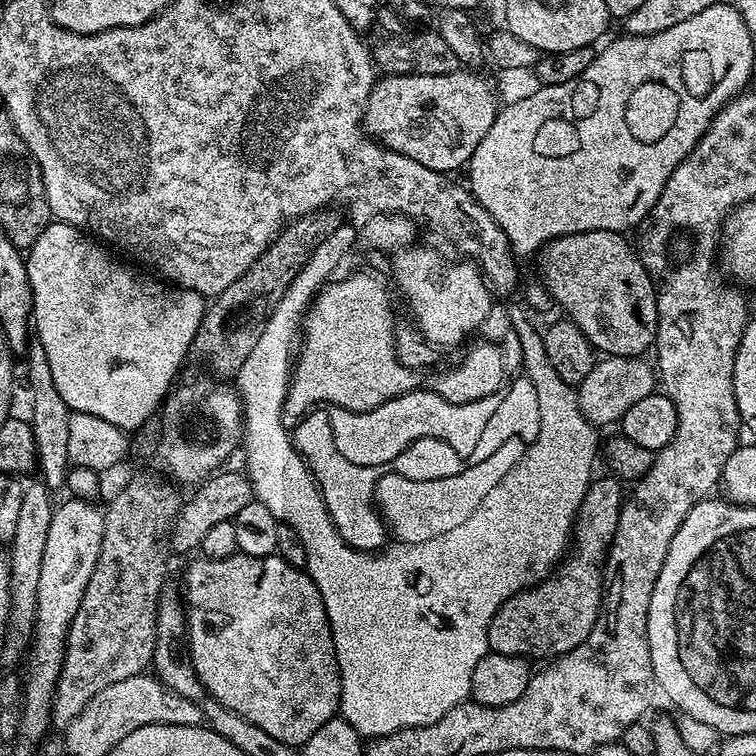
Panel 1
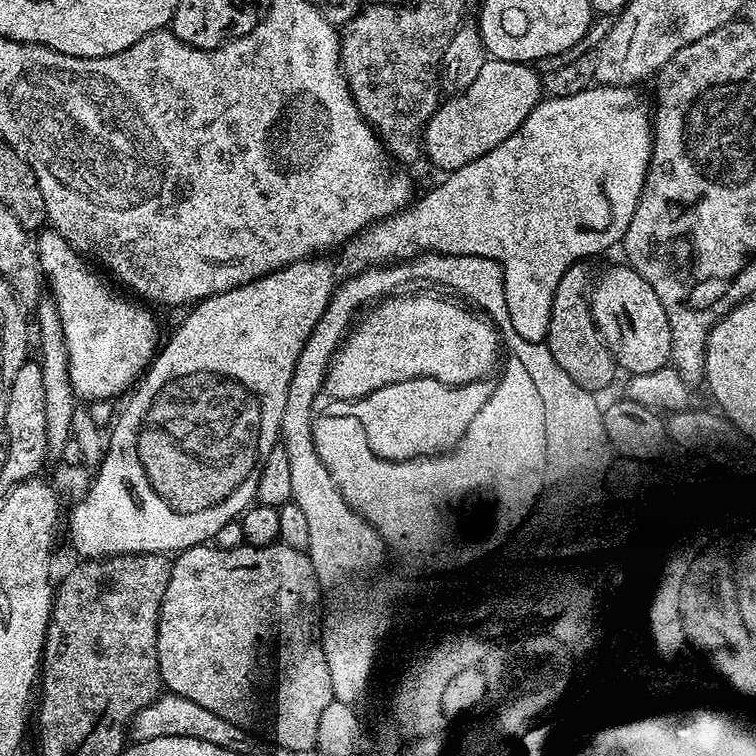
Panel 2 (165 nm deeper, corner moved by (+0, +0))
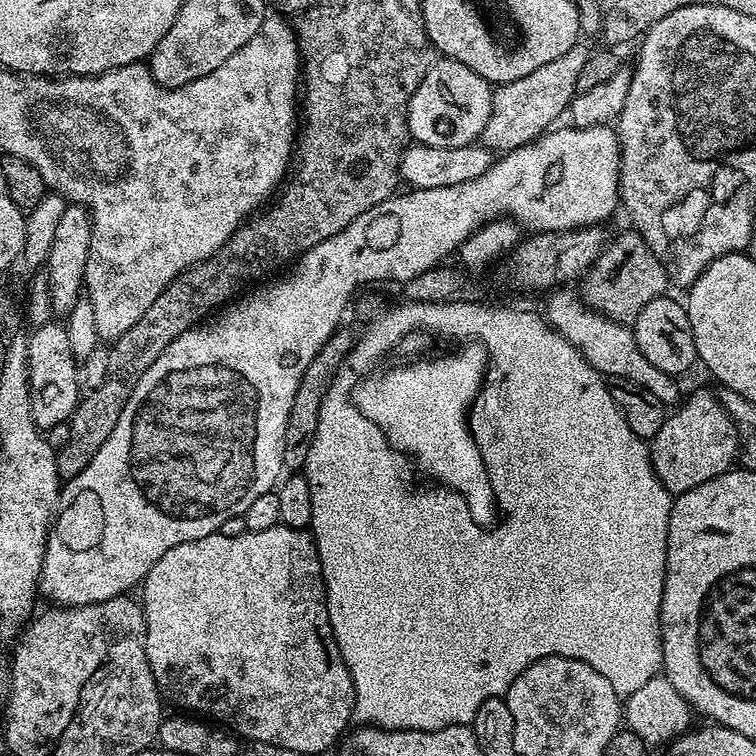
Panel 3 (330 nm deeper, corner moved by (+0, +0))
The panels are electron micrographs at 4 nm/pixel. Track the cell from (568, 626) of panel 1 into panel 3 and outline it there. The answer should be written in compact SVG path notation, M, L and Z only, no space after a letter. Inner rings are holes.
M692 392L686 400L687 396L675 409L677 412L665 419L660 433L650 441L652 467L671 494L694 490L694 486L702 486L702 482L710 482L710 478L718 478L729 471L737 463L742 443L737 423L728 416L715 395Z

